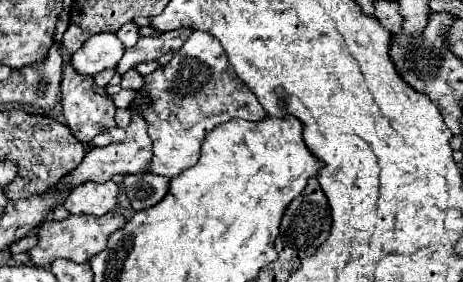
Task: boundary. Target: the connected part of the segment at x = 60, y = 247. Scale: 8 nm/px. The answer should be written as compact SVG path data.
M108 212L104 216L68 216L64 220L46 220L38 226L38 244L28 252L30 262L34 266L50 266L58 258L68 258L78 264L88 262L92 254L98 254L106 248L108 236L124 224L126 218L116 212Z

